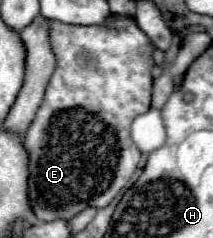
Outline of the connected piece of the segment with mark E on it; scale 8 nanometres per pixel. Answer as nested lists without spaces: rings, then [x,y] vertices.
[[[111,16],[103,26],[51,22],[51,44],[57,56],[57,68],[49,80],[45,100],[25,134],[31,172],[29,198],[41,222],[57,218],[71,220],[87,206],[105,208],[127,184],[141,158],[141,152],[129,138],[129,128],[135,116],[145,114],[151,108],[151,68],[155,66],[151,58],[155,46],[147,34],[139,30],[133,18]]]

